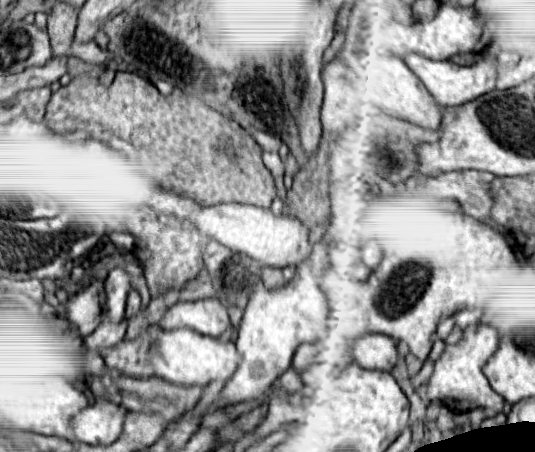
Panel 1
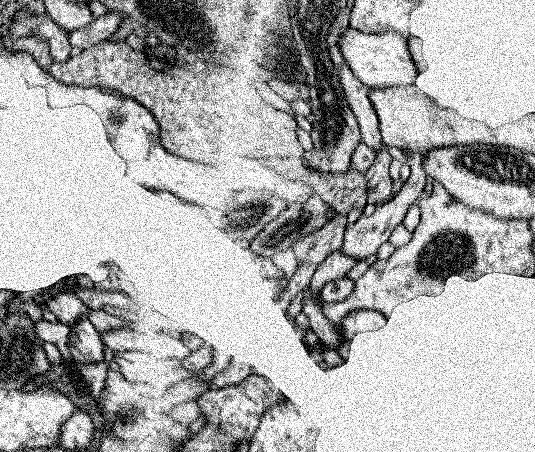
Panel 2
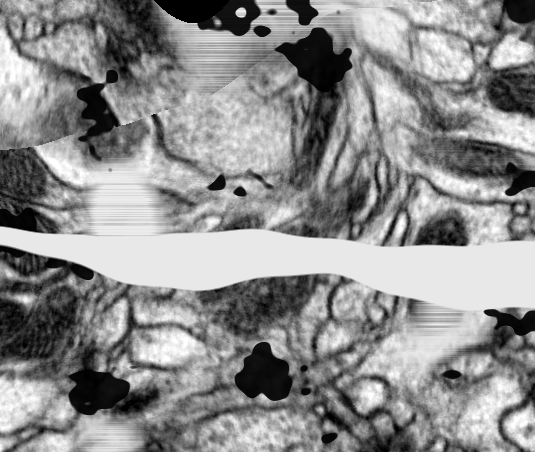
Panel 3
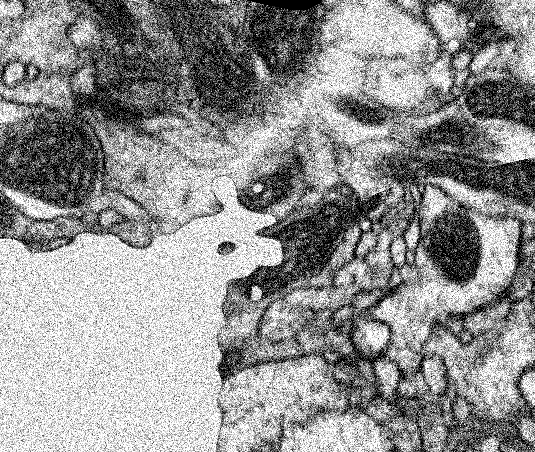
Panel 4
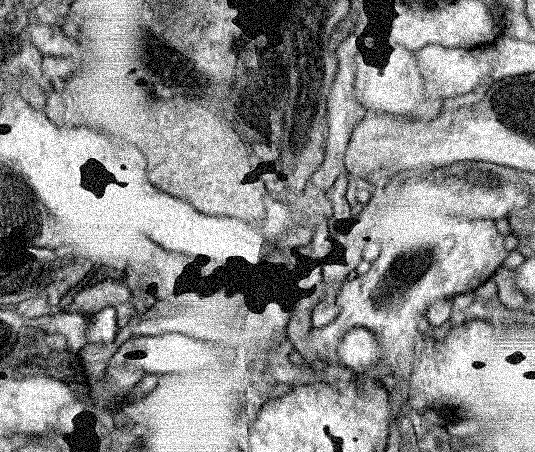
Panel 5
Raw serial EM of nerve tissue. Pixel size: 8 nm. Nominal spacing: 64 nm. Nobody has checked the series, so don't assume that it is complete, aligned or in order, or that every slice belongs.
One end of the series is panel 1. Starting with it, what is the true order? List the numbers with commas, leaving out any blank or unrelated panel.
1, 5, 2, 3, 4

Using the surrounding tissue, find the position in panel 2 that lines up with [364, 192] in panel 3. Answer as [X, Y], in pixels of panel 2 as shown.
[379, 184]

